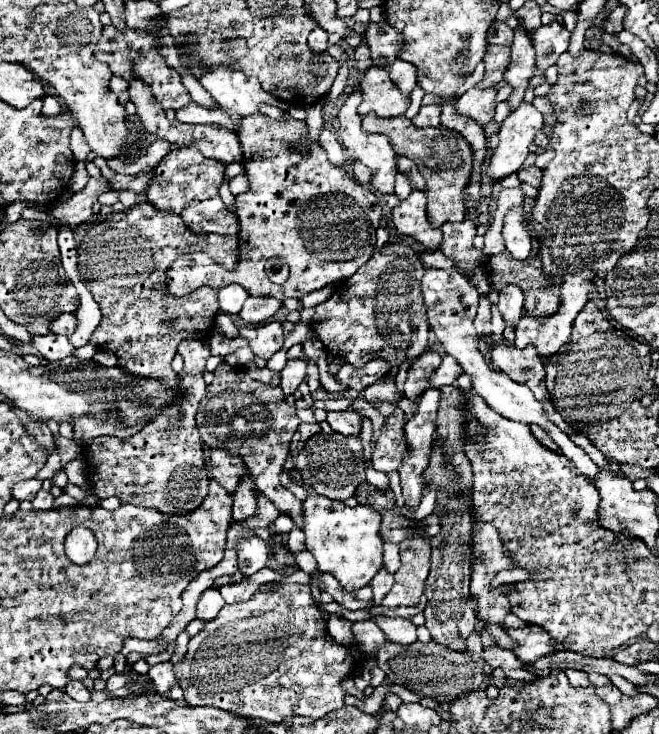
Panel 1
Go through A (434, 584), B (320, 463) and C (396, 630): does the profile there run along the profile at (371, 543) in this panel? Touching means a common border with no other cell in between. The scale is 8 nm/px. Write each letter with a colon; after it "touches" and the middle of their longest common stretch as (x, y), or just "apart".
A: apart
B: touches (328, 497)
C: apart

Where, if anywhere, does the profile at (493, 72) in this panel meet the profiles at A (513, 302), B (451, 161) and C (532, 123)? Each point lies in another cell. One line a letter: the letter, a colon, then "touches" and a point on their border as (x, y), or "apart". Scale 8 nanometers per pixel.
A: apart
B: apart
C: apart

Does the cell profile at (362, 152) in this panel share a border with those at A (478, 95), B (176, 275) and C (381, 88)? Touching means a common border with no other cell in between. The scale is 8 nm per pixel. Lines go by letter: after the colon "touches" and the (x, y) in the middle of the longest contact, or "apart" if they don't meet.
A: apart
B: touches (375, 191)
C: touches (360, 103)

